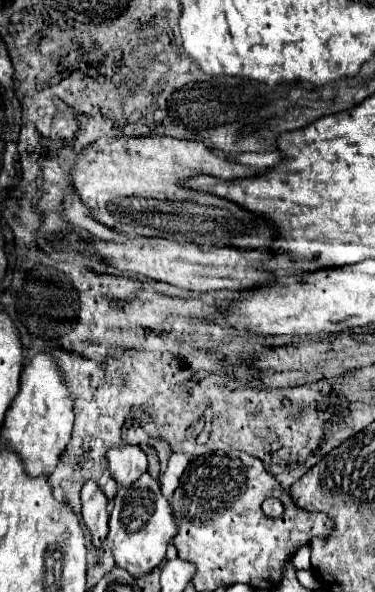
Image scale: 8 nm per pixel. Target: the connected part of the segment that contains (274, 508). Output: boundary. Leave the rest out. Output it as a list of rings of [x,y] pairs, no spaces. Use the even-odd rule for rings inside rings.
[[[265,499],[263,501],[263,513],[267,517],[279,517],[279,513],[283,513],[283,505],[277,499]]]

